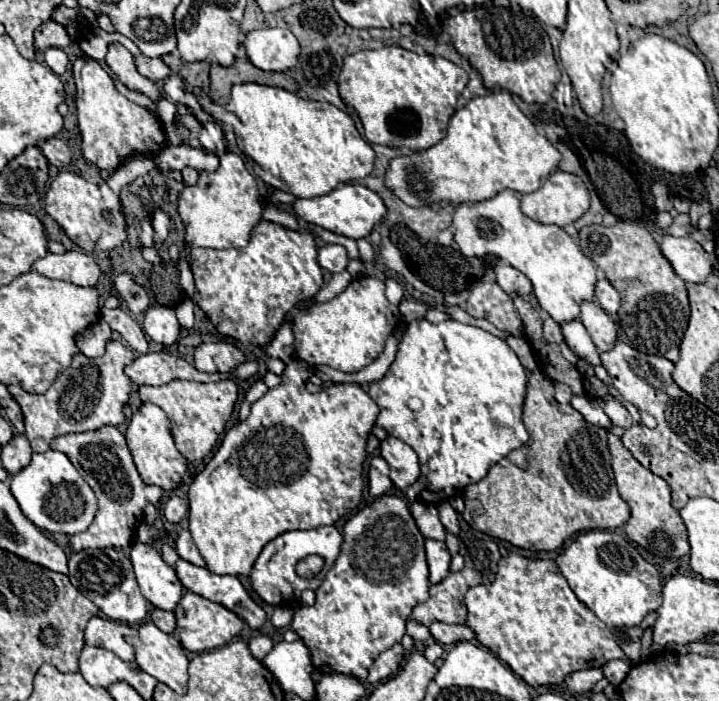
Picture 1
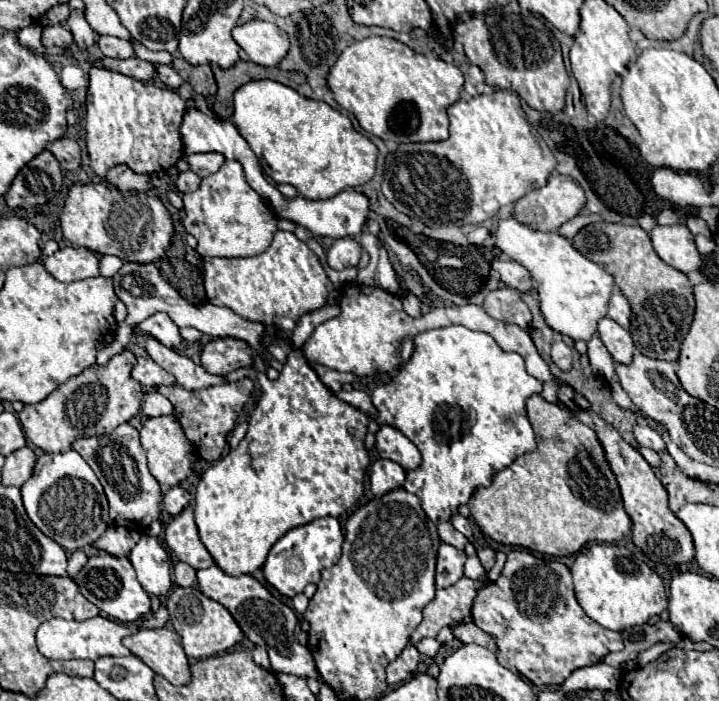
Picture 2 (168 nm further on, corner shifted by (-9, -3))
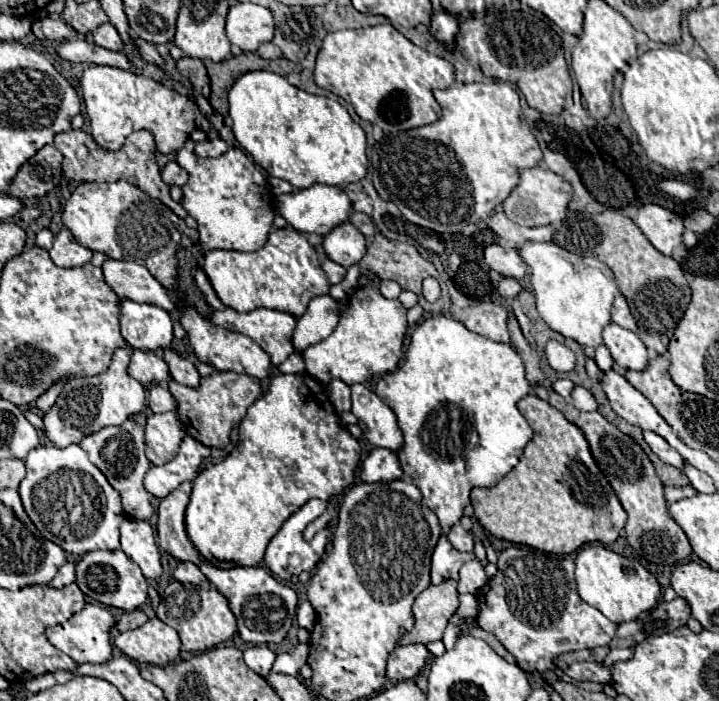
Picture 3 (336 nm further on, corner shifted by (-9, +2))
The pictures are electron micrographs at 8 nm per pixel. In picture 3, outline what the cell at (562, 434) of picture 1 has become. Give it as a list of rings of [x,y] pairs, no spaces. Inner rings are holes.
[[[529,394],[523,400],[519,400],[517,408],[527,418],[535,436],[525,446],[519,464],[497,486],[471,490],[471,504],[475,508],[475,518],[487,532],[491,532],[501,540],[509,540],[513,544],[525,544],[551,554],[569,554],[587,542],[601,542],[601,544],[615,542],[627,522],[627,514],[621,502],[617,500],[615,492],[611,490],[607,478],[601,476],[601,470],[597,468],[591,456],[583,432],[575,424],[571,424],[557,408],[537,398],[535,394]]]

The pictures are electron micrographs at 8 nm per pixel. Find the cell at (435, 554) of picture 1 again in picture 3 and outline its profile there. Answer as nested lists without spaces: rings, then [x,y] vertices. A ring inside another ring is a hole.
[[[441,534],[431,556],[431,584],[441,584],[449,578],[457,580],[459,568],[469,560],[475,560],[475,554],[455,550],[447,536]]]

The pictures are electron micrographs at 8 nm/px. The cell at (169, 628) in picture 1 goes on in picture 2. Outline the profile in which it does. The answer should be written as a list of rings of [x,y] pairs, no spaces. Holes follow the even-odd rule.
[[[161,605],[161,607],[159,607],[159,611],[151,613],[151,615],[141,623],[141,627],[147,627],[147,629],[165,627],[165,625],[167,625],[167,621],[169,621],[169,611],[167,611],[167,607],[165,607],[165,605]]]

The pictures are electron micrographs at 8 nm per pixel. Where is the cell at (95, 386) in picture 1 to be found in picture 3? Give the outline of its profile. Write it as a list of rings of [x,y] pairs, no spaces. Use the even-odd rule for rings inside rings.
[[[129,346],[117,348],[109,370],[99,376],[71,378],[63,386],[57,402],[53,404],[53,408],[47,414],[41,414],[37,408],[31,406],[31,410],[43,418],[45,434],[55,446],[65,448],[69,444],[79,444],[81,438],[85,438],[93,432],[99,432],[105,426],[119,426],[127,418],[139,414],[145,408],[145,388],[127,374],[131,352],[133,350]]]

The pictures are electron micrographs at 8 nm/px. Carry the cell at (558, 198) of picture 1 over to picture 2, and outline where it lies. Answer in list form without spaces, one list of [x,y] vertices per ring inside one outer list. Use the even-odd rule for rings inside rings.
[[[553,173],[545,187],[535,189],[535,191],[523,195],[515,203],[513,211],[515,211],[515,217],[519,217],[519,221],[523,221],[525,225],[531,225],[533,229],[539,229],[539,231],[557,231],[563,223],[567,223],[575,215],[579,215],[579,211],[585,207],[585,201],[587,201],[585,191],[583,191],[583,187],[575,179],[559,175],[559,173]]]

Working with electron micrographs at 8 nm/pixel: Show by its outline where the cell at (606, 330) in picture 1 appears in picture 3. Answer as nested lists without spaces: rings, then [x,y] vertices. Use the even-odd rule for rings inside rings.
[[[611,322],[603,330],[603,342],[609,348],[617,366],[625,370],[645,370],[647,368],[649,354],[647,354],[645,344],[635,332],[625,330],[617,326],[615,322]]]

